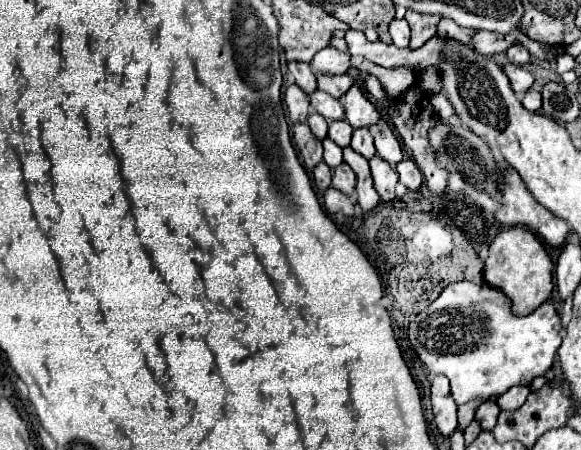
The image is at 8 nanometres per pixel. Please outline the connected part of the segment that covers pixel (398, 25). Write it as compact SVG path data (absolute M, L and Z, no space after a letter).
M399 18L391 20L391 24L389 24L389 34L391 34L393 44L395 44L397 48L407 48L407 44L409 44L409 24L407 24L405 18L403 18L403 20L399 20Z

